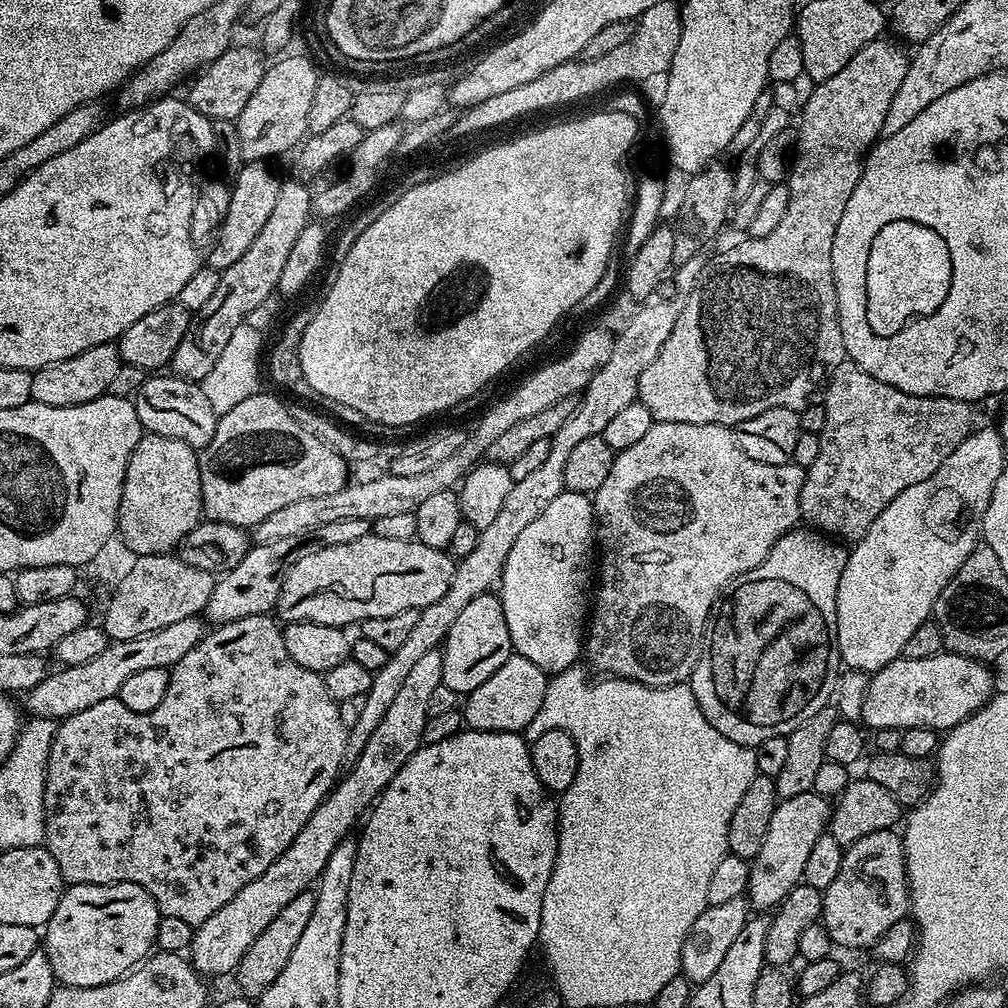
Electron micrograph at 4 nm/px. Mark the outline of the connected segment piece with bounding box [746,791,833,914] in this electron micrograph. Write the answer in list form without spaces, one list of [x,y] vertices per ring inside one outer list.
[[[813,791],[777,803],[770,818],[770,826],[766,829],[766,838],[762,838],[762,850],[758,850],[750,862],[752,869],[746,899],[757,913],[764,914],[775,909],[777,904],[784,901],[786,894],[790,894],[790,890],[794,890],[794,886],[803,881],[810,849],[814,842],[818,842],[818,838],[828,832],[832,810],[829,797],[819,796]]]

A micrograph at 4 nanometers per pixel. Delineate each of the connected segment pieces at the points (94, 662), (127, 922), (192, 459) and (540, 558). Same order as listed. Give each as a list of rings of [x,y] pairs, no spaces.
[[[191,616],[182,618],[182,622],[173,622],[162,630],[142,634],[139,638],[113,640],[106,650],[102,650],[102,654],[98,654],[98,658],[90,658],[90,662],[82,662],[82,666],[61,667],[51,671],[42,682],[38,682],[38,686],[23,693],[23,707],[28,707],[33,717],[41,716],[59,722],[70,714],[78,714],[78,710],[87,710],[98,702],[106,702],[106,698],[119,697],[120,687],[126,678],[131,678],[141,670],[171,669],[189,650],[194,650],[194,646],[198,646],[200,639],[206,635],[203,623],[205,621],[200,616]]]
[[[134,882],[117,884],[74,884],[65,887],[54,914],[42,929],[42,951],[46,954],[52,974],[65,988],[93,988],[127,976],[133,968],[148,959],[153,951],[160,908],[142,886]]]
[[[141,435],[134,454],[126,466],[126,478],[122,486],[120,509],[116,519],[119,539],[124,539],[126,547],[136,556],[158,556],[179,549],[182,538],[202,522],[202,490],[200,489],[200,457],[197,449],[178,438]]]
[[[565,490],[558,494],[558,498],[554,498],[554,502],[550,502],[550,506],[546,506],[546,510],[542,510],[542,514],[538,514],[538,518],[534,518],[534,522],[530,522],[530,526],[526,526],[526,530],[522,530],[521,536],[514,541],[514,547],[510,549],[510,558],[506,558],[504,573],[500,575],[498,581],[498,595],[502,610],[506,614],[506,626],[510,630],[510,642],[512,643],[513,653],[522,658],[530,658],[530,662],[534,662],[534,666],[541,668],[545,674],[555,674],[566,670],[579,661],[576,660],[579,656],[581,659],[582,649],[586,644],[586,621],[590,616],[590,584],[588,588],[588,579],[591,576],[593,579],[594,576],[594,545],[597,540],[598,529],[593,497],[583,492]]]

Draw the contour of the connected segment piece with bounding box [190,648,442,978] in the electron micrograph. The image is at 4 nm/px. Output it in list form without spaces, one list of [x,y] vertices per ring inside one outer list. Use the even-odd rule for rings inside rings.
[[[435,648],[430,650],[430,654],[425,654],[410,669],[407,678],[402,681],[394,703],[386,709],[386,714],[382,717],[382,722],[378,722],[374,734],[370,734],[370,742],[366,742],[360,757],[343,773],[342,779],[321,802],[318,810],[314,810],[314,814],[310,814],[306,826],[302,826],[302,830],[298,830],[294,842],[290,842],[288,849],[262,875],[254,878],[254,882],[242,886],[242,890],[238,890],[238,894],[234,894],[234,898],[230,898],[230,902],[226,902],[226,906],[222,906],[222,910],[214,910],[214,914],[210,914],[210,918],[206,918],[206,922],[195,925],[190,959],[192,967],[199,975],[211,978],[211,976],[224,976],[227,972],[228,975],[235,973],[246,950],[250,950],[250,946],[254,946],[258,934],[262,934],[262,930],[266,930],[266,926],[270,926],[270,922],[274,922],[274,918],[278,918],[278,914],[282,914],[282,910],[286,910],[286,906],[290,902],[294,902],[294,898],[298,898],[298,894],[309,891],[320,879],[330,854],[334,854],[338,845],[351,833],[348,831],[355,826],[356,819],[358,819],[358,824],[361,817],[371,809],[374,801],[383,792],[384,787],[394,778],[394,774],[398,774],[398,770],[402,770],[405,762],[424,744],[422,730],[426,730],[426,722],[429,718],[430,697],[434,695],[434,690],[438,690],[440,684],[442,684],[442,651],[440,648]]]

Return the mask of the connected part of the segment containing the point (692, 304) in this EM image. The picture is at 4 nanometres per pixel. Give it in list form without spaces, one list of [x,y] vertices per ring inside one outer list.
[[[877,38],[834,78],[826,78],[819,81],[813,87],[810,98],[799,109],[800,128],[796,132],[796,147],[790,161],[790,171],[787,178],[787,186],[790,190],[790,207],[778,225],[766,238],[744,238],[741,244],[728,248],[725,252],[717,254],[713,260],[709,259],[704,265],[702,274],[696,279],[696,285],[687,293],[686,299],[680,304],[678,322],[674,322],[674,330],[670,330],[670,338],[666,338],[666,346],[658,350],[658,358],[642,370],[642,378],[638,378],[638,398],[646,410],[650,410],[653,421],[656,422],[690,422],[691,424],[727,424],[735,426],[746,422],[746,418],[754,418],[754,414],[762,414],[762,410],[774,410],[775,408],[801,409],[809,403],[812,391],[819,389],[825,383],[826,377],[846,359],[844,343],[842,342],[842,330],[840,329],[840,315],[838,314],[838,302],[836,301],[836,287],[834,286],[834,270],[832,269],[832,251],[834,250],[834,230],[838,230],[838,221],[842,218],[842,210],[846,210],[846,202],[850,202],[850,194],[854,194],[854,186],[858,186],[858,178],[864,169],[864,157],[868,155],[873,144],[881,139],[880,131],[882,122],[886,122],[886,110],[890,110],[890,102],[894,102],[894,94],[898,94],[898,86],[902,86],[902,78],[906,78],[906,70],[910,59],[909,53],[899,48],[901,45],[895,39],[884,40]]]

